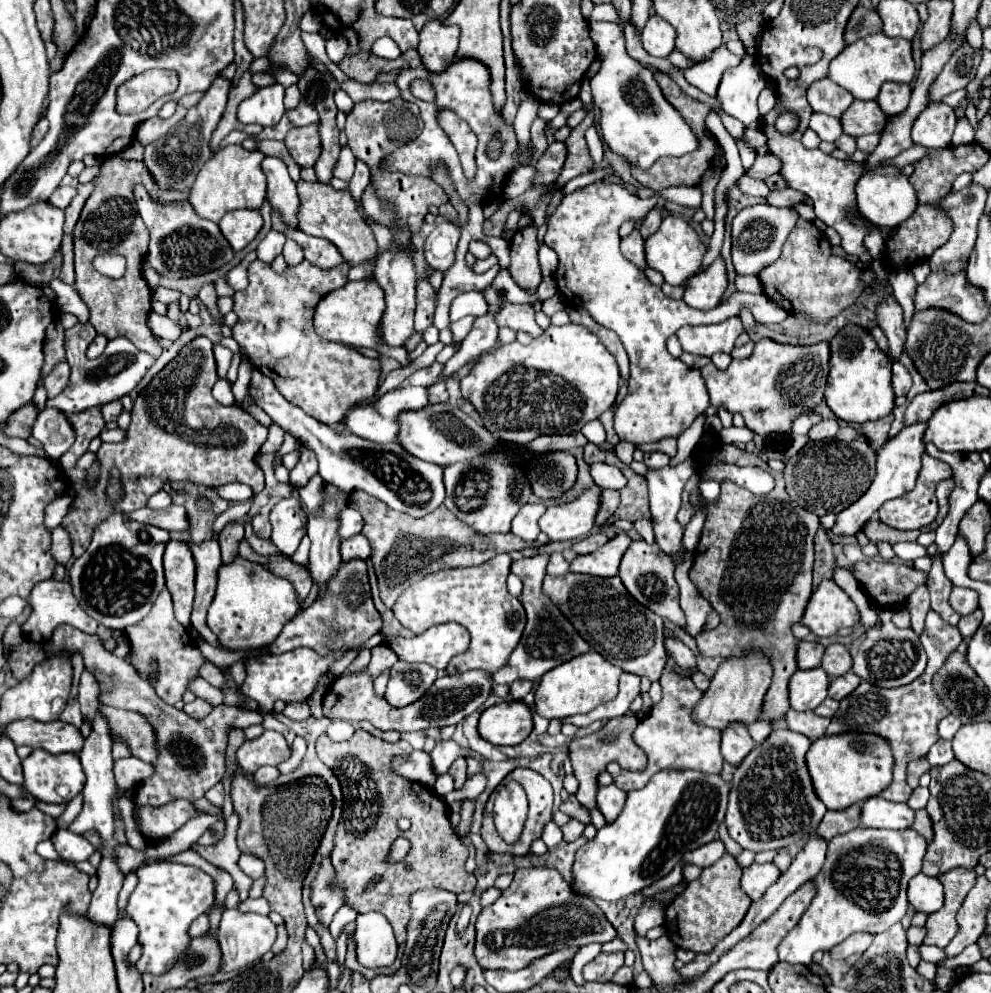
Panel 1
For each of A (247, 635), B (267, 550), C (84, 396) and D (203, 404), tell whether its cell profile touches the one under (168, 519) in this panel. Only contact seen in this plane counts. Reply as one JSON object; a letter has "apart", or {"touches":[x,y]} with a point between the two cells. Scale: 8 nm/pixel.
{"A":"apart","B":"apart","C":"apart","D":{"touches":[135,509]}}

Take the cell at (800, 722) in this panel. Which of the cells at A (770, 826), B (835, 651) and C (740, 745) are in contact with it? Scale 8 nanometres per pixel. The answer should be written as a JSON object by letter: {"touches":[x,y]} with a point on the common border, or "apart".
{"A":{"touches":[799,732]},"B":"apart","C":"apart"}

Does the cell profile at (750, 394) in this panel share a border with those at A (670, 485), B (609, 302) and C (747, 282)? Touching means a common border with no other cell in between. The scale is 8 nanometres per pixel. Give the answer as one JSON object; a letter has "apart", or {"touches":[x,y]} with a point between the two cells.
{"A":"apart","B":{"touches":[705,384]},"C":"apart"}

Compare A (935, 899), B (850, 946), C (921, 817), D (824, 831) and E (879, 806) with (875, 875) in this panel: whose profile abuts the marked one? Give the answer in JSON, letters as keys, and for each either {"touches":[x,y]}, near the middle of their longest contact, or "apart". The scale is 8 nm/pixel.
{"A":{"touches":[907,887]},"B":{"touches":[848,936]},"C":{"touches":[920,833]},"D":{"touches":[844,833]},"E":{"touches":[884,828]}}

